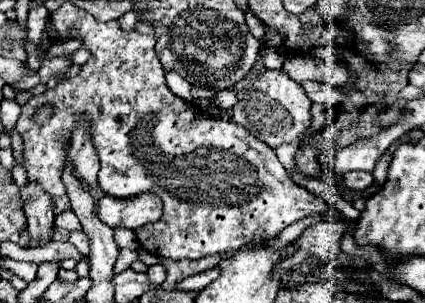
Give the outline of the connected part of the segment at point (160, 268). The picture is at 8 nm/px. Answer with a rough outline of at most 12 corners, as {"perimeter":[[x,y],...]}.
{"perimeter":[[155,264],[147,270],[151,286],[165,282],[163,264]]}

